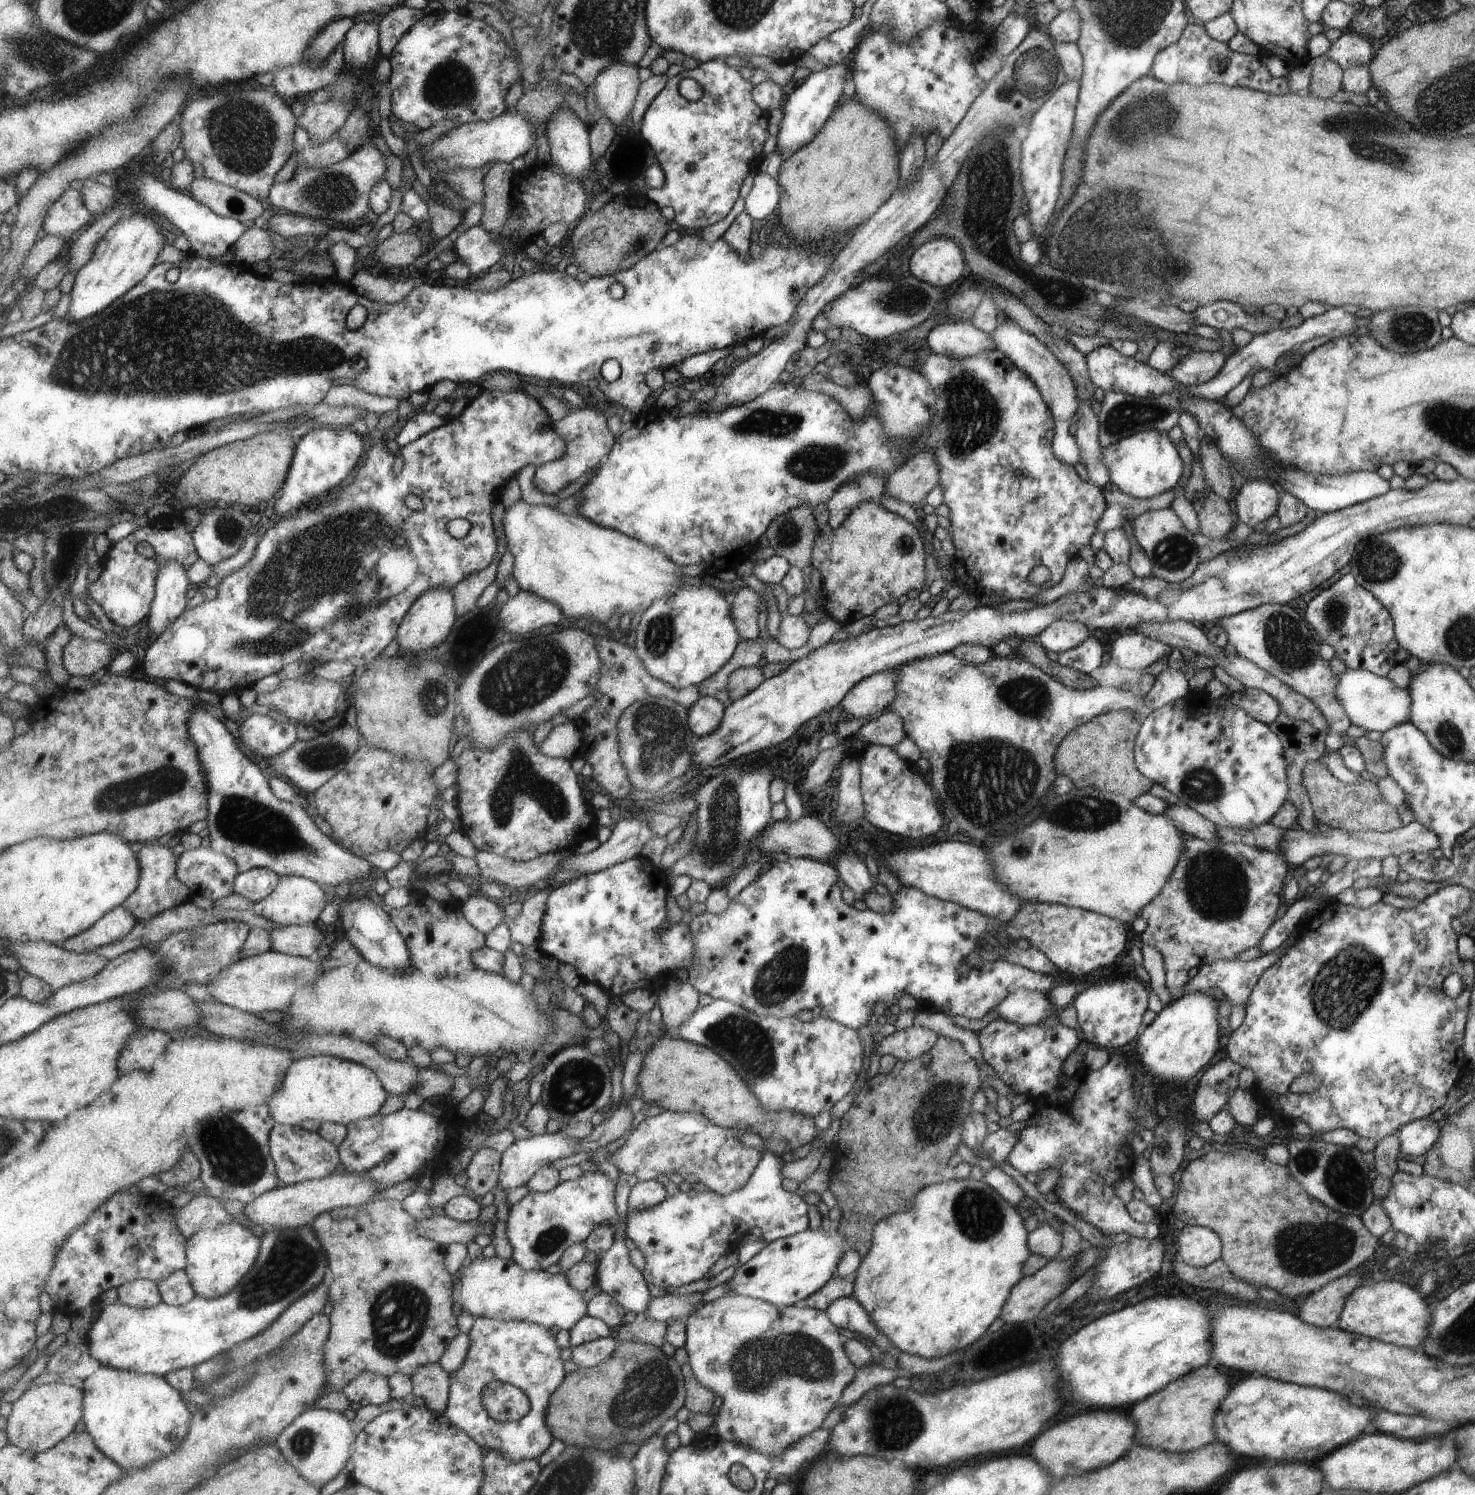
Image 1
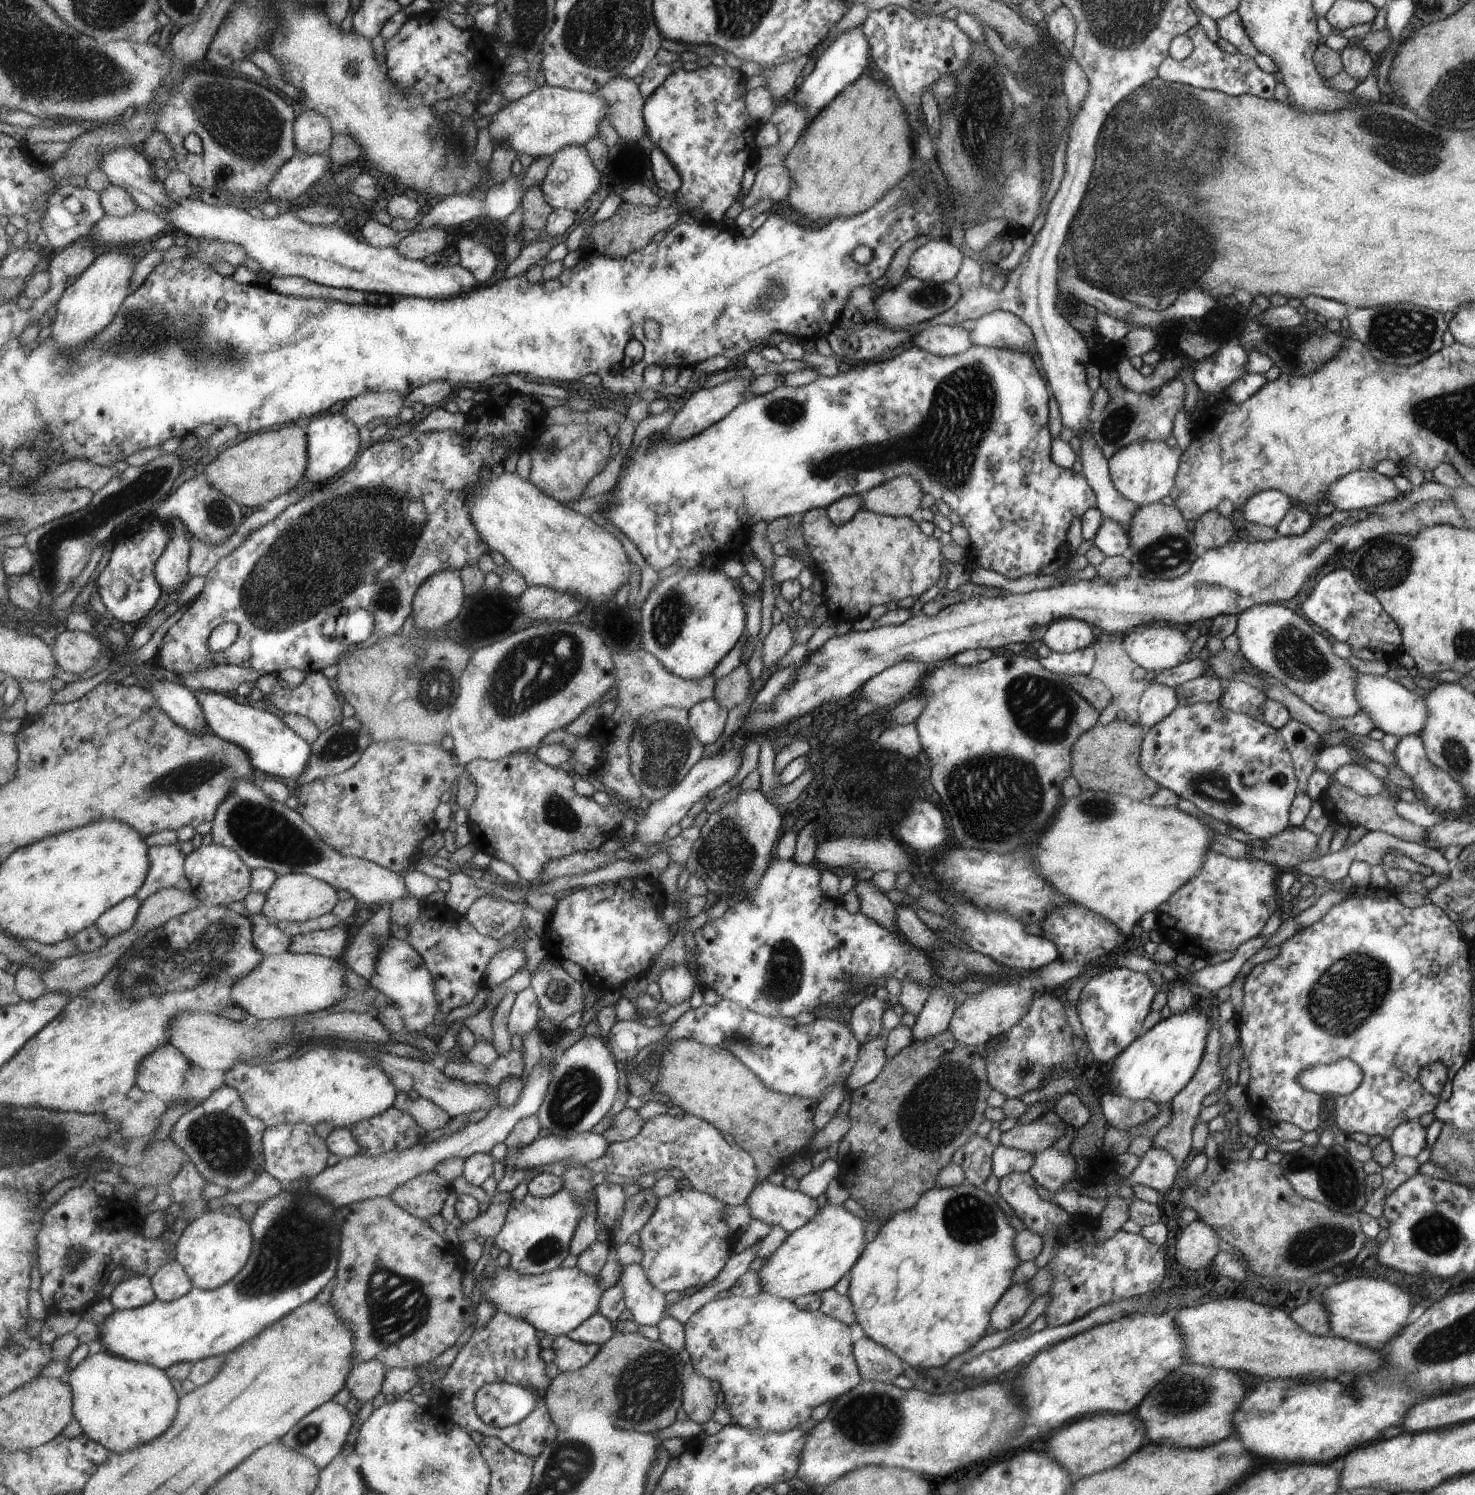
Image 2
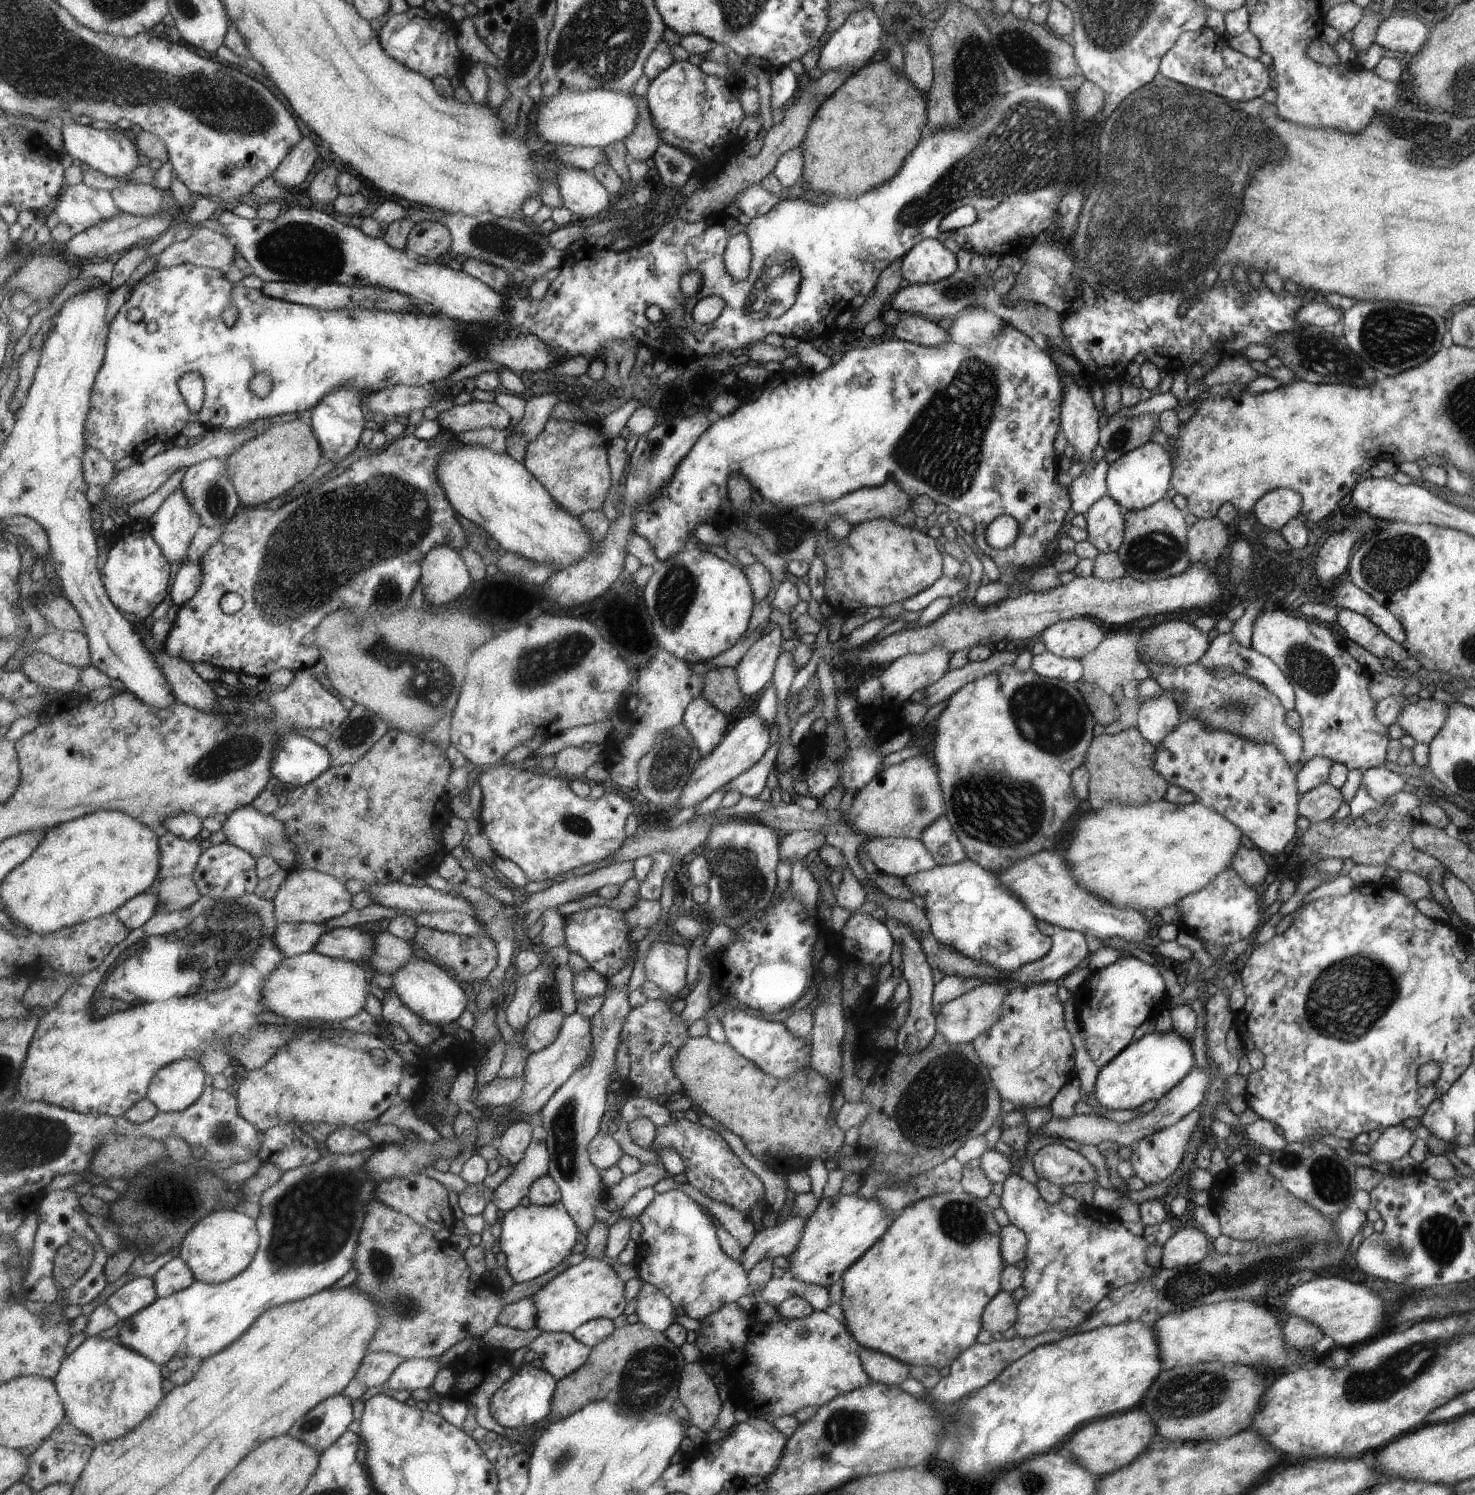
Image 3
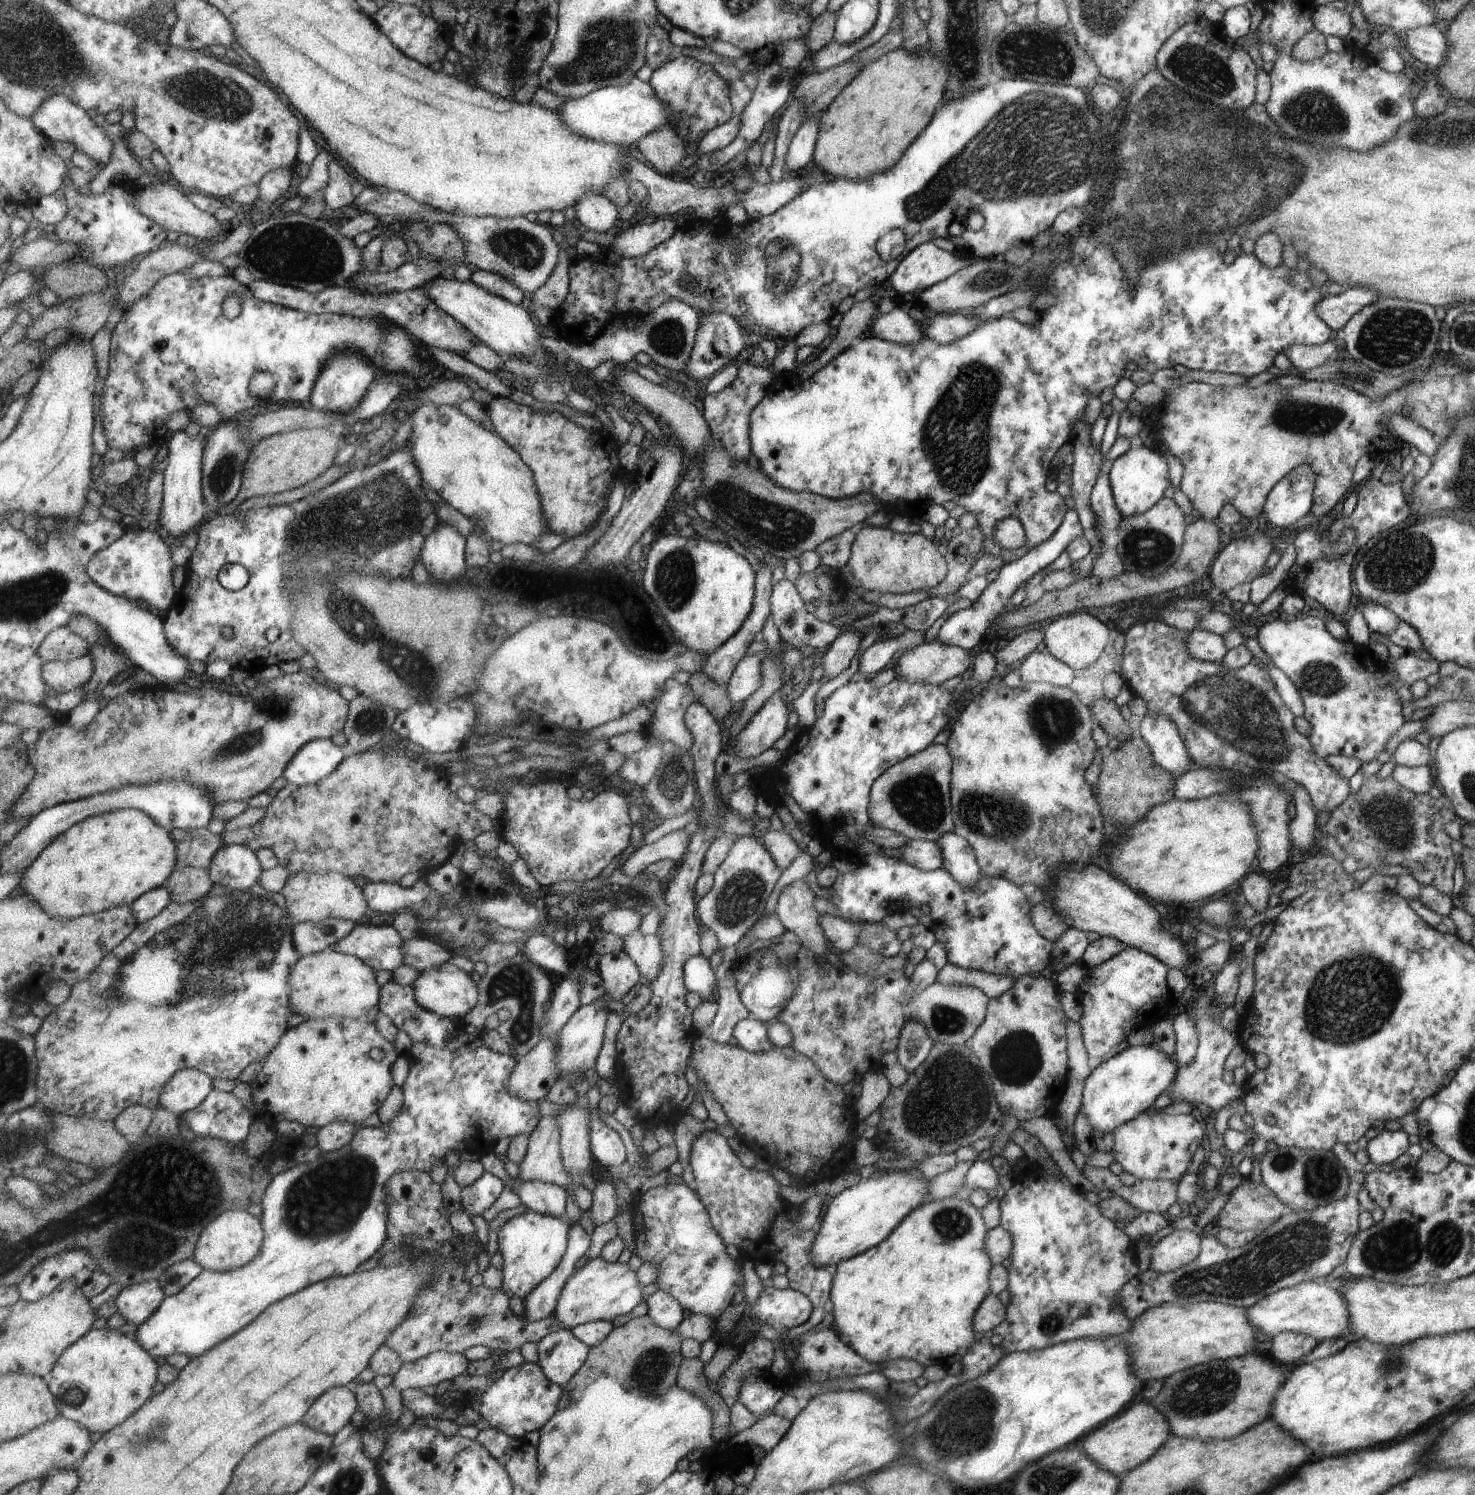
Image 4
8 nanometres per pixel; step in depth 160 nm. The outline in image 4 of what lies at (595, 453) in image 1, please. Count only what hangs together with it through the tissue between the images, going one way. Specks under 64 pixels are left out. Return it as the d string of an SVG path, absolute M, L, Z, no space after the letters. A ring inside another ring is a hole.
M495 396L484 405L484 410L494 432L503 437L534 472L544 508L543 516L551 532L569 540L590 529L597 520L599 522L617 480L625 475L619 458L621 445L613 438L612 433L603 429L600 432L589 431L559 411L533 412L530 406L521 405L507 397Z

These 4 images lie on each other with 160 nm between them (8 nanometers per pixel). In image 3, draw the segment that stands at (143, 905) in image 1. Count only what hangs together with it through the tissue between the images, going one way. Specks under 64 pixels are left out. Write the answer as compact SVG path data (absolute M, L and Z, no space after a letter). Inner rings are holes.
M171 831L160 837L162 850L162 865L158 876L158 882L148 888L153 894L160 892L160 882L169 877L189 876L195 872L197 861L204 850L197 846L199 839L188 841Z

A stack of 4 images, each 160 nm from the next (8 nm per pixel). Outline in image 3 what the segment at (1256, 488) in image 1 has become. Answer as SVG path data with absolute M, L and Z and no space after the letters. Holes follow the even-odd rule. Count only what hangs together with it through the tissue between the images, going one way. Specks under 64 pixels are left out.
M1279 487L1266 492L1254 504L1251 512L1259 526L1279 532L1291 519L1302 515L1302 496L1298 492Z

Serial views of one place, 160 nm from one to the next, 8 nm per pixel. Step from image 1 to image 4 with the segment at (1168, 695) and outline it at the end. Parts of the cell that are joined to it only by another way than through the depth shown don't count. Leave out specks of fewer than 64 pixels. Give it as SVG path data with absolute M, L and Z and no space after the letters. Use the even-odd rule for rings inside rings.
M1145 713L1140 722L1139 732L1161 768L1175 777L1192 768L1181 735L1167 715Z

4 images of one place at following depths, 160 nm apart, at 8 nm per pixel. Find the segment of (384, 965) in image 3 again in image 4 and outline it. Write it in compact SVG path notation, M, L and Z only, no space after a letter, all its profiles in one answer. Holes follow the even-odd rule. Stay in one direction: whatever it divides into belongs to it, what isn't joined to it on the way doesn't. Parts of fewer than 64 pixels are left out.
M425 936L405 941L402 951L404 964L416 968L421 973L431 967L445 964L453 956L451 950Z

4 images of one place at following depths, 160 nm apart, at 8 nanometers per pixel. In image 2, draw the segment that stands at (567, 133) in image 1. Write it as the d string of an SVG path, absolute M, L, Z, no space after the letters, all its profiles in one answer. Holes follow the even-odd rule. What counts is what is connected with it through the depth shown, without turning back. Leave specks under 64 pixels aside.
M572 144L563 147L554 154L553 158L548 166L547 176L541 182L545 198L554 209L568 209L576 212L583 207L586 200L593 196L593 192L599 188L604 178L600 170L595 168L586 145Z

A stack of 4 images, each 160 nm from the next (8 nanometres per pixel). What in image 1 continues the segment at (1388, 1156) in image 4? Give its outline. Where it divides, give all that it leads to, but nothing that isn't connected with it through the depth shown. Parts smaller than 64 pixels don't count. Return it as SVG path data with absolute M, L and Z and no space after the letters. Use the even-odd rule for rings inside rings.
M1421 1117L1399 1127L1395 1132L1400 1146L1400 1152L1405 1157L1425 1154L1438 1140L1441 1128L1437 1121Z

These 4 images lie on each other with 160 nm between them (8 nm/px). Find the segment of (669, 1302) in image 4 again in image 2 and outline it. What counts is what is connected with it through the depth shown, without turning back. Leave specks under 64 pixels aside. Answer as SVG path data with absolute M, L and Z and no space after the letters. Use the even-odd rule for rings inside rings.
M642 1264L623 1267L615 1285L623 1289L626 1308L640 1325L657 1325L665 1317L665 1293L649 1280Z

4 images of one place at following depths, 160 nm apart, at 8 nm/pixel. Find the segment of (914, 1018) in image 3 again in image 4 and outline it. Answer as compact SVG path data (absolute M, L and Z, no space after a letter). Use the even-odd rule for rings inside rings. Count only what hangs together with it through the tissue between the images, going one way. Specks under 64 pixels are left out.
M908 1020L898 1036L898 1046L895 1048L897 1060L907 1073L923 1062L932 1045L925 1027L917 1021Z

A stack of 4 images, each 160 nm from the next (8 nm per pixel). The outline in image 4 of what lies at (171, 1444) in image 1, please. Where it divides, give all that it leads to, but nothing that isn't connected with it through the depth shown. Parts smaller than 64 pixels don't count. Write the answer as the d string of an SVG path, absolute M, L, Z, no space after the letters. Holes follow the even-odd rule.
M104 1326L90 1330L82 1339L67 1348L52 1371L49 1385L56 1396L61 1415L84 1426L89 1432L106 1434L125 1423L153 1396L153 1388L159 1380L159 1368L155 1357L143 1348L137 1338L125 1336L117 1329Z

